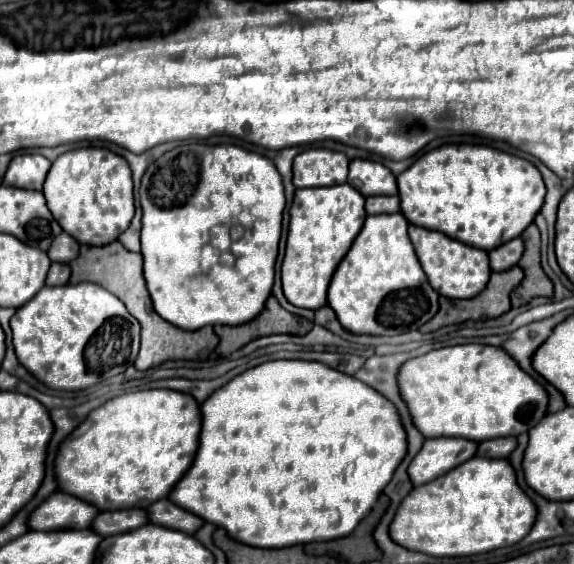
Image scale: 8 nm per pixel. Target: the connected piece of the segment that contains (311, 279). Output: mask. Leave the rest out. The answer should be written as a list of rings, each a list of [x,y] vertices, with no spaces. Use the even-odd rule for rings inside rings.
[[[349,184],[329,188],[303,188],[295,192],[289,210],[291,224],[281,268],[283,292],[293,306],[317,310],[319,306],[327,304],[327,288],[331,276],[343,256],[349,252],[367,218],[363,204],[365,198]]]

